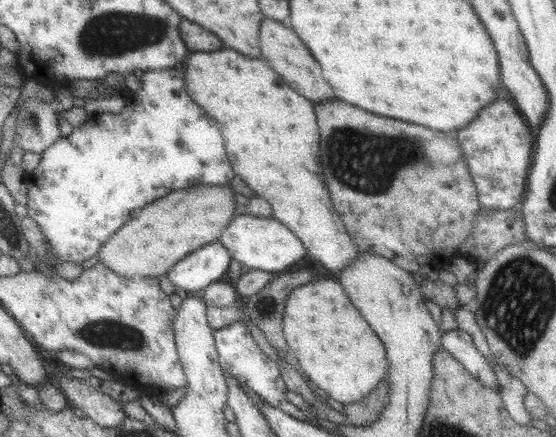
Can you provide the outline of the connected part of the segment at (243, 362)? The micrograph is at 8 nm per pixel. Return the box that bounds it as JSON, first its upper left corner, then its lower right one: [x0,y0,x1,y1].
[213,321,312,420]

